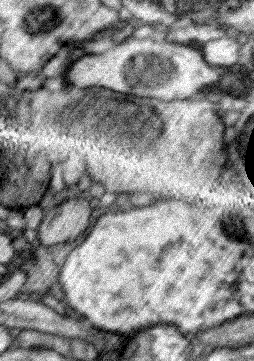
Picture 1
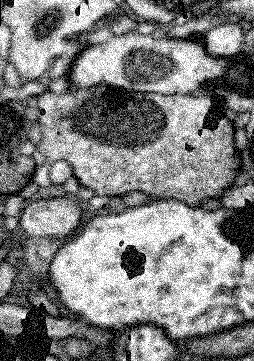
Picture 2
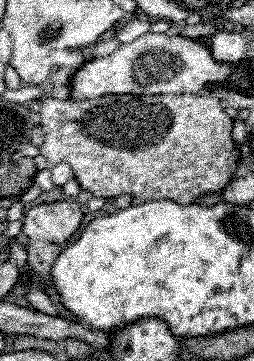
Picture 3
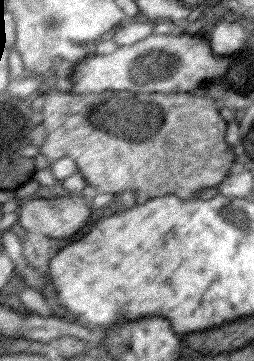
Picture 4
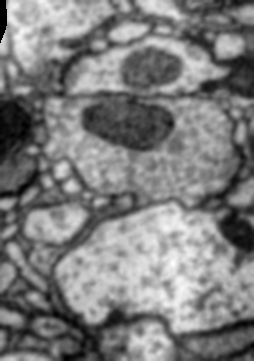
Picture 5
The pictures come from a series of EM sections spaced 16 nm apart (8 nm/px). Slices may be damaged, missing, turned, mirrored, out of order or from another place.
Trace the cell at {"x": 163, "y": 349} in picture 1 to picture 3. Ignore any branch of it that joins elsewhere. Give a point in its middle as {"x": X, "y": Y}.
{"x": 145, "y": 347}

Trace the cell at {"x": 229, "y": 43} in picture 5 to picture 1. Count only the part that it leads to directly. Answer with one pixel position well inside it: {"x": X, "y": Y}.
{"x": 224, "y": 53}

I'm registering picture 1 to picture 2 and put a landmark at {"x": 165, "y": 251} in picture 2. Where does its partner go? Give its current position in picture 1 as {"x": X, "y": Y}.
{"x": 165, "y": 252}

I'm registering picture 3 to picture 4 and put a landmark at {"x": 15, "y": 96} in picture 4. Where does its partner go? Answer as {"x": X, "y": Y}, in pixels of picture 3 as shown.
{"x": 13, "y": 102}

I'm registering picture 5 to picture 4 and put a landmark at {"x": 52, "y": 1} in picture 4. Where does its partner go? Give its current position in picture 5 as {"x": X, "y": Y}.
{"x": 45, "y": 8}

